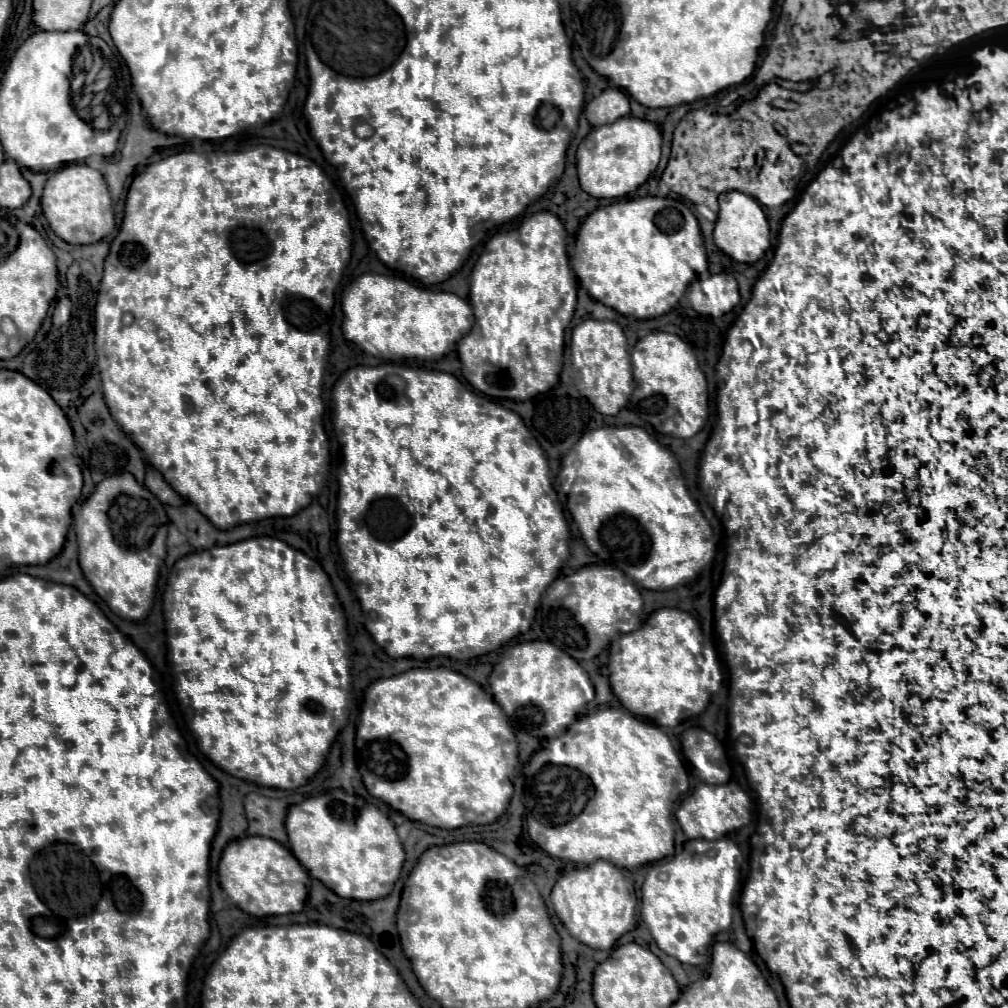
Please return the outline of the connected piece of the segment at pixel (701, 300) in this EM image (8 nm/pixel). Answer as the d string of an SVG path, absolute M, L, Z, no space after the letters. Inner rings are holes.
M731 273L698 278L689 285L687 299L691 307L707 317L721 317L740 302L737 281Z

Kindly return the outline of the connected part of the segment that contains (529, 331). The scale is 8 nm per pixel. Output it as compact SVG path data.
M541 211L527 217L517 229L490 237L471 271L469 303L475 323L457 346L463 377L477 391L495 399L527 401L553 389L561 373L565 329L577 305L577 281L569 265L566 230L557 215Z

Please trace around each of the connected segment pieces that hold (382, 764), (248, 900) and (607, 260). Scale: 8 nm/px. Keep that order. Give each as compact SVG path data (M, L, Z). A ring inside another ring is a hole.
M445 667L409 669L369 685L357 725L355 747L359 773L367 791L407 819L431 827L457 829L465 825L489 825L503 815L513 795L511 777L517 765L517 739L507 715L475 681Z
M243 837L231 841L219 861L219 881L229 899L249 915L299 913L307 899L309 875L293 853L269 837Z
M641 197L629 201L614 201L607 207L595 209L577 231L575 255L571 267L579 277L581 267L581 287L589 291L599 303L613 307L621 315L635 319L661 317L671 311L683 297L687 285L708 270L708 260L699 223L695 215L677 199L671 197Z

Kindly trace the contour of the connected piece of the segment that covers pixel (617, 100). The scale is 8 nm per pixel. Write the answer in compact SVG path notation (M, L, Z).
M617 87L605 89L599 97L589 101L585 107L585 117L593 127L607 125L625 115L629 115L629 99Z

